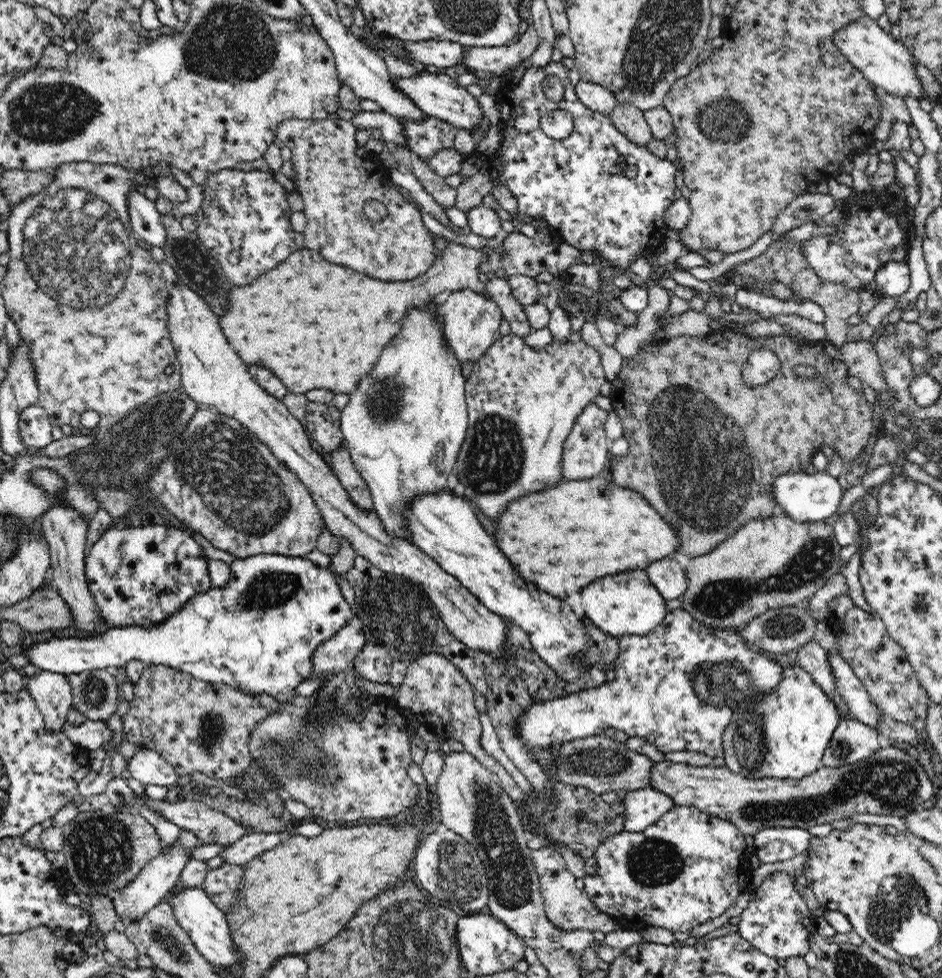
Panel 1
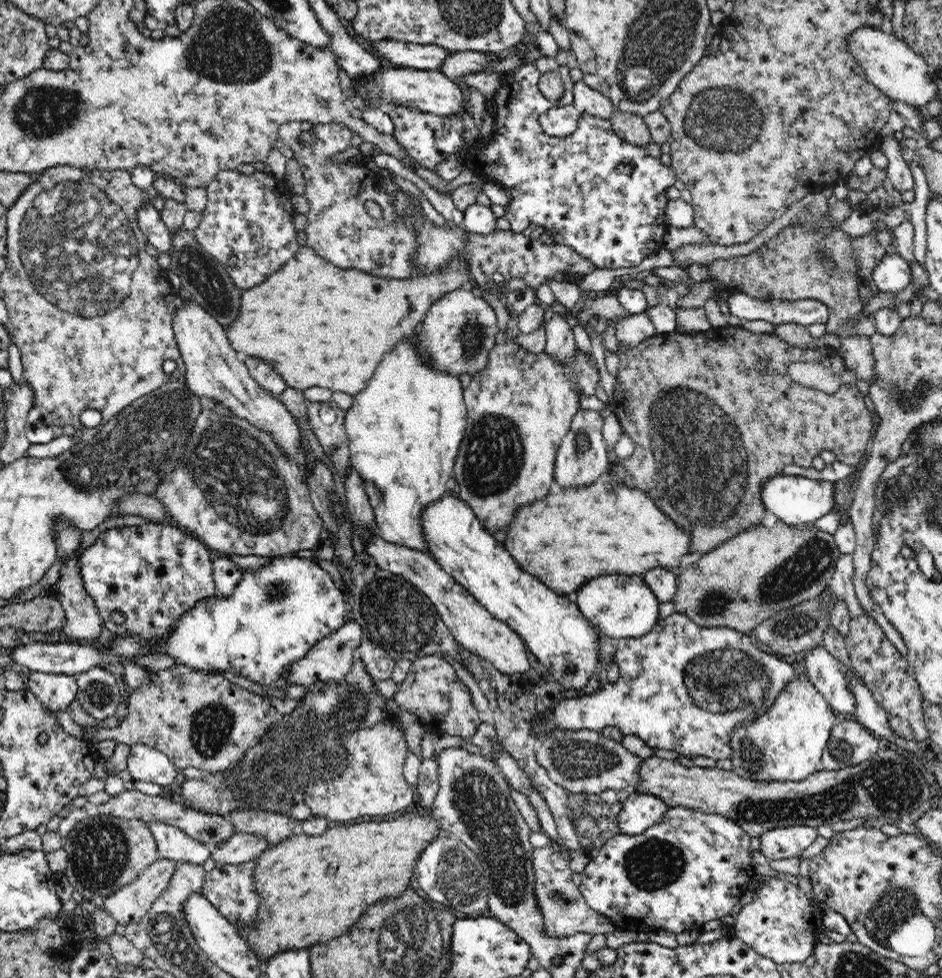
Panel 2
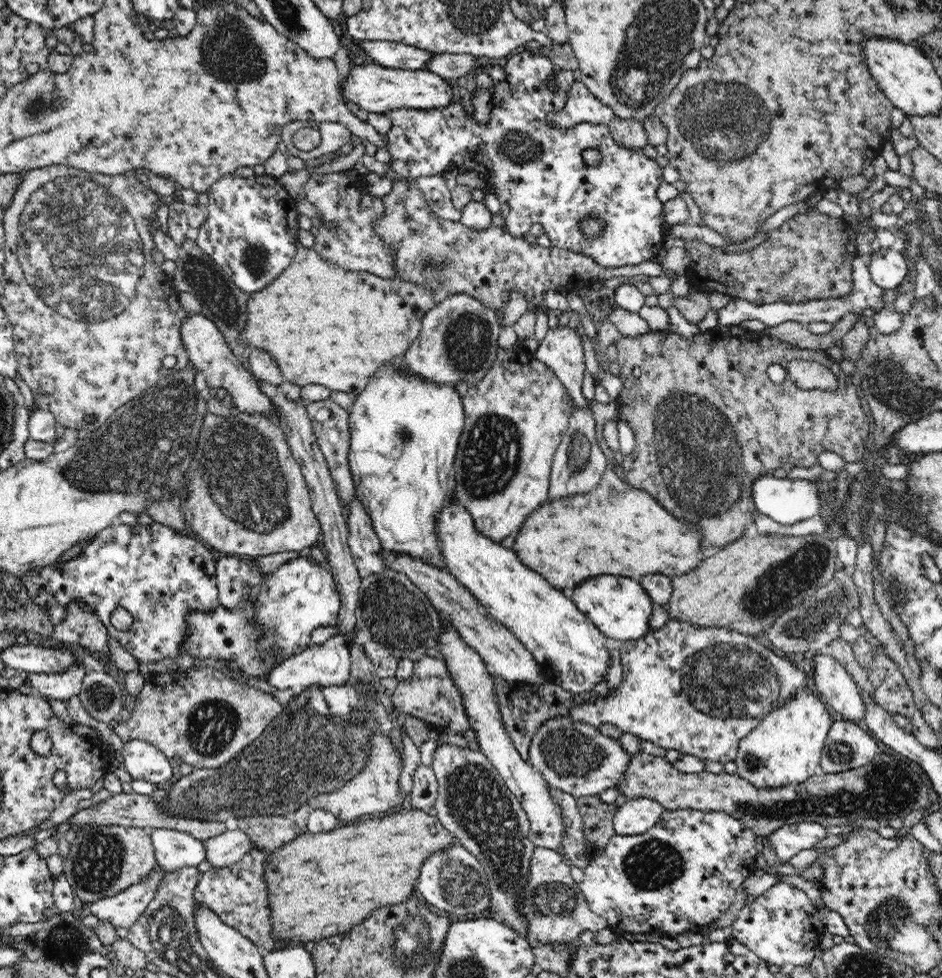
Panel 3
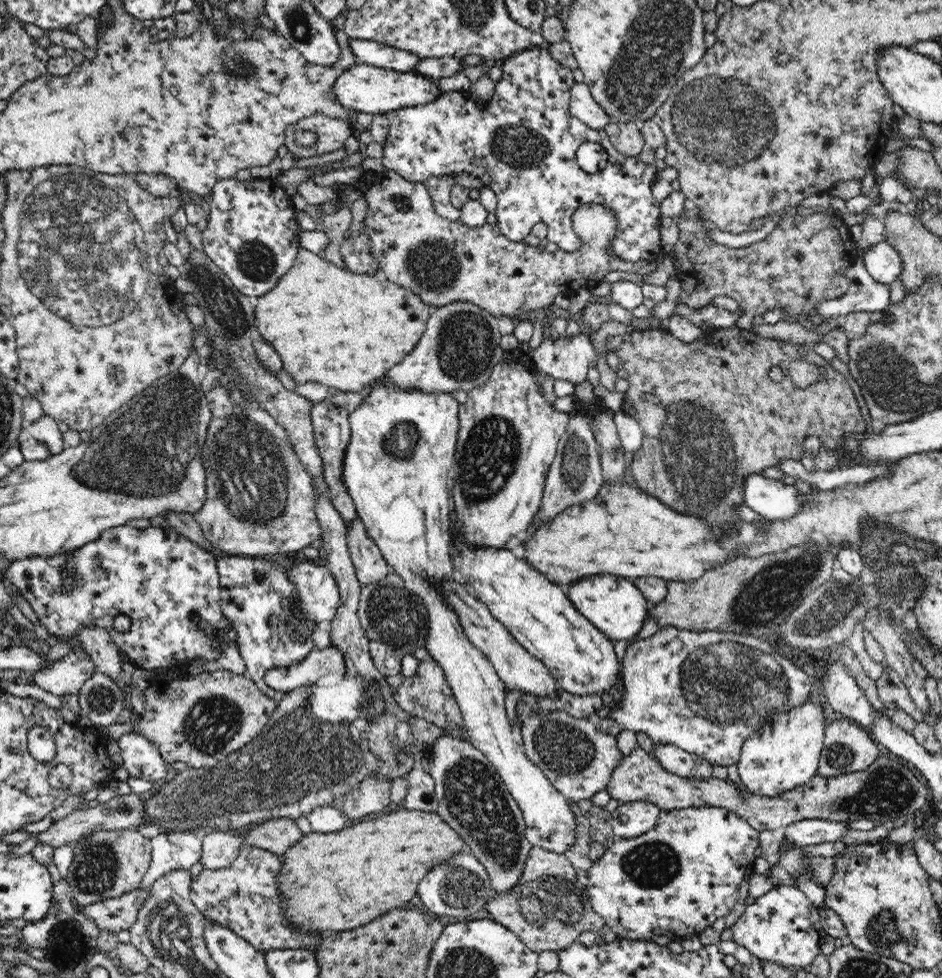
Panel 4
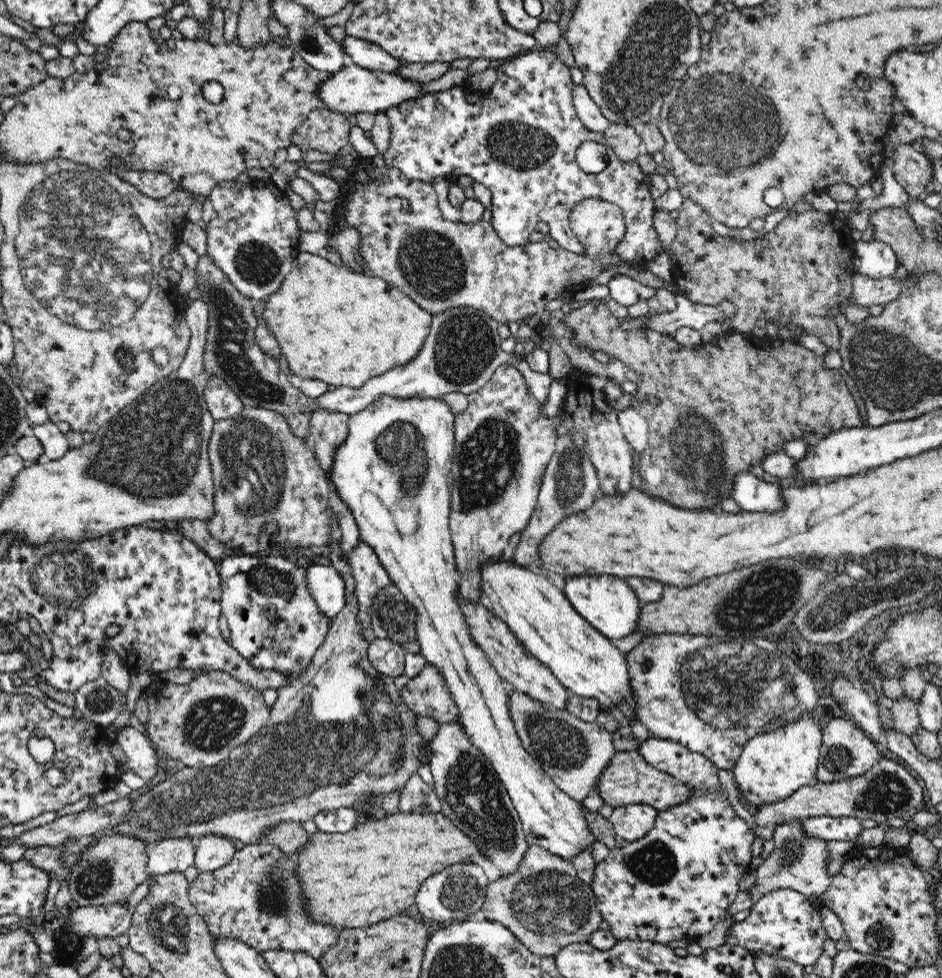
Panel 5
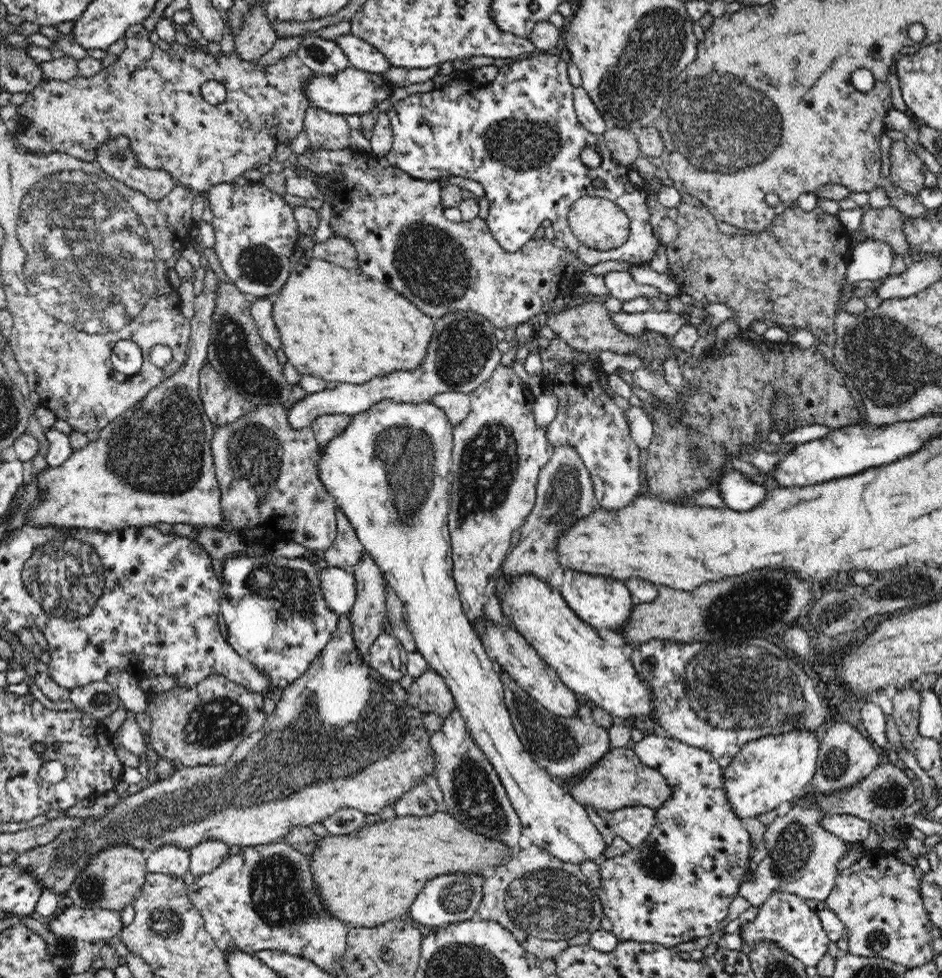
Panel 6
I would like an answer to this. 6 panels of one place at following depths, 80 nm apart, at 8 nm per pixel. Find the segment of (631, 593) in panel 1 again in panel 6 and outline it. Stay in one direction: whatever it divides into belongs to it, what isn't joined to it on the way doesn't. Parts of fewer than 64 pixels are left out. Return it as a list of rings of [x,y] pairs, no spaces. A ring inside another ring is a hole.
[[[573,568],[565,569],[561,594],[566,604],[585,623],[594,629],[606,628],[606,630],[612,630],[616,633],[620,632],[622,626],[628,622],[632,606],[636,603],[624,581],[618,581],[613,577],[580,572]]]

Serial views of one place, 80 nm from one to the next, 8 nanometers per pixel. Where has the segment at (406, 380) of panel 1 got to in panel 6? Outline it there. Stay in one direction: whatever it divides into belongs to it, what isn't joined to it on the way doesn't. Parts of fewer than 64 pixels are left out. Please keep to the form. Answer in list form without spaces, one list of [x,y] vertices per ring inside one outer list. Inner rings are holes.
[[[384,399],[368,410],[353,415],[350,424],[334,435],[324,450],[318,452],[316,473],[328,494],[334,497],[337,509],[351,523],[365,553],[372,556],[388,586],[402,601],[417,652],[424,656],[432,670],[444,677],[468,732],[498,773],[519,816],[524,836],[562,862],[577,865],[586,861],[595,862],[605,858],[604,851],[608,845],[588,817],[585,806],[576,802],[524,748],[504,702],[504,689],[496,665],[488,657],[462,608],[453,578],[453,555],[447,522],[451,486],[446,476],[451,467],[453,432],[446,413],[434,403],[404,404]]]

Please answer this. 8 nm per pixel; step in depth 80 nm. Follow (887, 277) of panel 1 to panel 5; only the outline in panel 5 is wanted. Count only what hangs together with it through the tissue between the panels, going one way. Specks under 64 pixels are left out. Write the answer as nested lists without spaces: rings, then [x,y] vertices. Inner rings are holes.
[[[878,240],[855,241],[853,275],[866,275],[873,279],[890,277],[896,270],[897,256],[885,242]]]

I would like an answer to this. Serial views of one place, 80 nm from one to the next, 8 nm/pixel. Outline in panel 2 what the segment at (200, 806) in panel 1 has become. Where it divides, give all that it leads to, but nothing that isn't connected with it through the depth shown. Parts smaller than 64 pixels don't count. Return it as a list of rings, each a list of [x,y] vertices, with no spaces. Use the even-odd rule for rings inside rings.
[[[125,791],[117,796],[111,797],[108,802],[91,808],[91,814],[128,821],[136,819],[148,824],[148,826],[155,822],[166,823],[183,830],[194,840],[202,842],[207,846],[210,846],[213,842],[222,842],[222,840],[230,838],[235,832],[234,828],[228,823],[228,820],[222,815],[202,813],[202,811],[196,811],[196,809],[192,809],[192,807],[176,804],[161,795],[149,796],[137,791]]]

